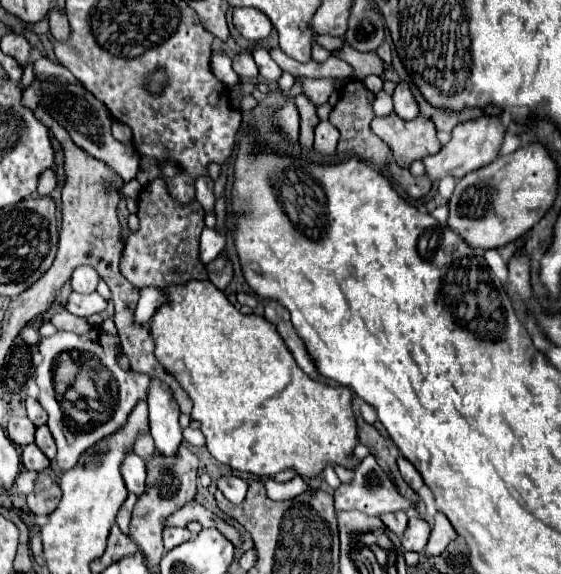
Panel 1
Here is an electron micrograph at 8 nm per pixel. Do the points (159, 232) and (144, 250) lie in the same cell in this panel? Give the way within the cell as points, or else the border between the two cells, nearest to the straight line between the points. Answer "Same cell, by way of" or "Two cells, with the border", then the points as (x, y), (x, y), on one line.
Same cell, by way of (149, 240)

